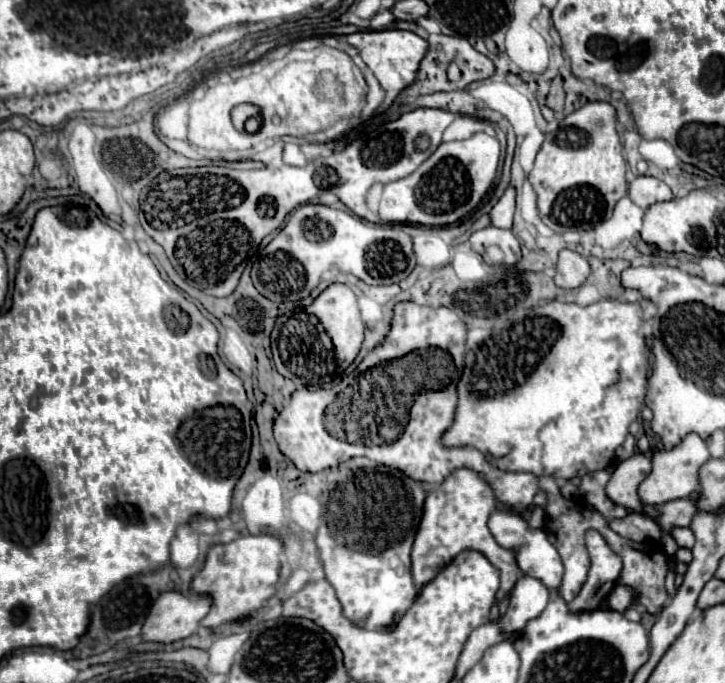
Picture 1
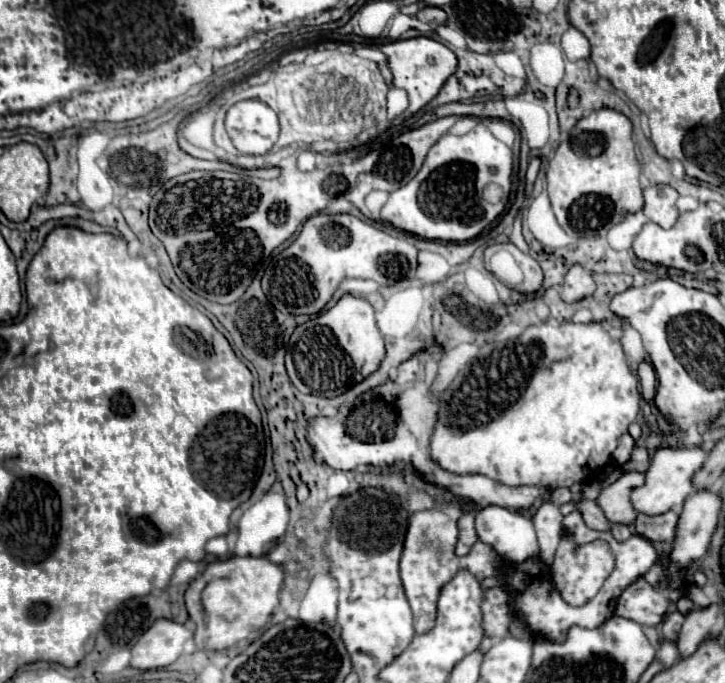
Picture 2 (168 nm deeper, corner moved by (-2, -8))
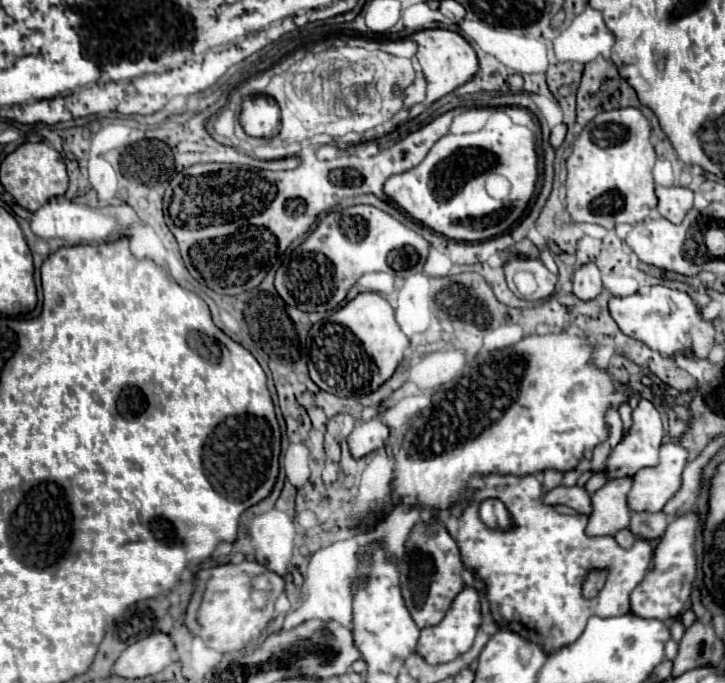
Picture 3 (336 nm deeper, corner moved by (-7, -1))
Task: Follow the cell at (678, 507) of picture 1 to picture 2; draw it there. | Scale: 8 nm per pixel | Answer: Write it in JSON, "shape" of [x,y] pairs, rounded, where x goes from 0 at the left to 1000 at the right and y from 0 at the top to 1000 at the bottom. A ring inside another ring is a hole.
{"shape":[[[920,748],[914,754],[903,754],[903,757],[881,751],[876,760],[876,777],[879,777],[879,783],[884,783],[901,795],[928,792],[934,760],[937,760],[937,754],[931,748]]]}

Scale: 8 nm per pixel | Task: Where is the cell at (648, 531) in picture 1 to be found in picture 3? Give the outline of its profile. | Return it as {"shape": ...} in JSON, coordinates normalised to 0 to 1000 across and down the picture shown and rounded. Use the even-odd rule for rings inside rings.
{"shape":[[[770,712],[750,726],[750,738],[759,738],[759,741],[761,738],[778,738],[778,741],[792,744],[797,753],[808,753],[808,755],[817,750],[814,723],[800,712],[789,712],[789,714]]]}

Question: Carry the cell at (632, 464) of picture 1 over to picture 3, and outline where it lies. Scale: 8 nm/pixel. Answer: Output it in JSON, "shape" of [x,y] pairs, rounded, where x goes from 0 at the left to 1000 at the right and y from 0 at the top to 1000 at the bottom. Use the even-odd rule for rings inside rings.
{"shape":[[[847,700],[839,703],[828,717],[817,723],[817,753],[808,773],[814,785],[836,785],[847,782],[869,767],[869,741],[866,720],[872,714],[872,700]]]}

